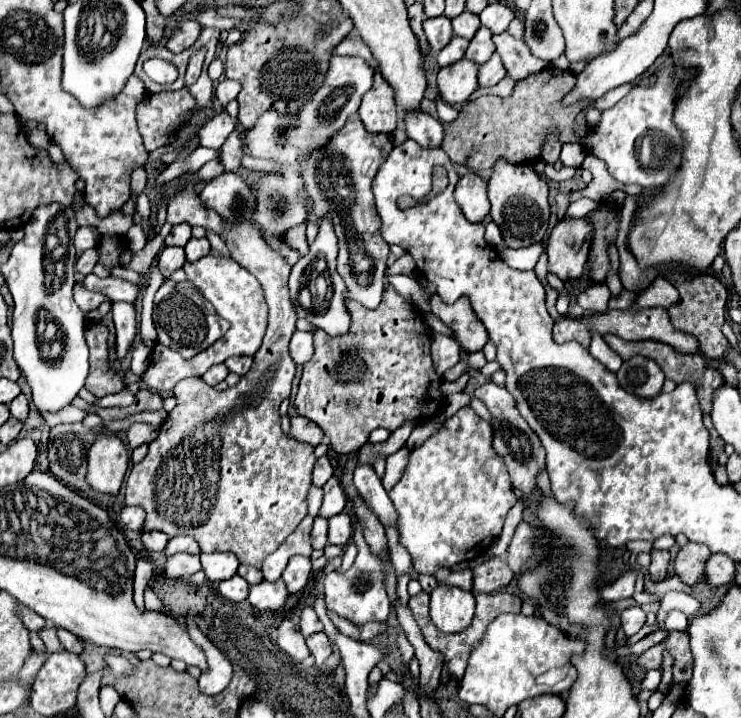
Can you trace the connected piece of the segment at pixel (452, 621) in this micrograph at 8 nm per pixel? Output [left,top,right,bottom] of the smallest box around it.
[431,585,475,633]

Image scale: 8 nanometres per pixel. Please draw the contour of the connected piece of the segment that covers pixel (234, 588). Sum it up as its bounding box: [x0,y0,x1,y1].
[219,575,249,601]

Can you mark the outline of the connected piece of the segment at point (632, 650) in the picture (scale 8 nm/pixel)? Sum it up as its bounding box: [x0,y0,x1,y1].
[616,630,667,658]

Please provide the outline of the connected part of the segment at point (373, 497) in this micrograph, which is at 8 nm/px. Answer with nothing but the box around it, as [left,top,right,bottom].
[353,463,397,525]

